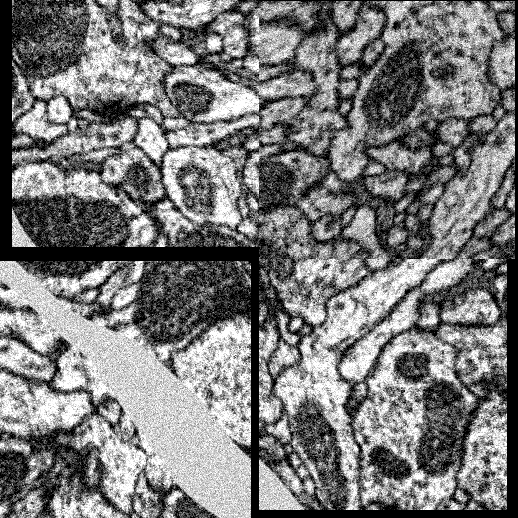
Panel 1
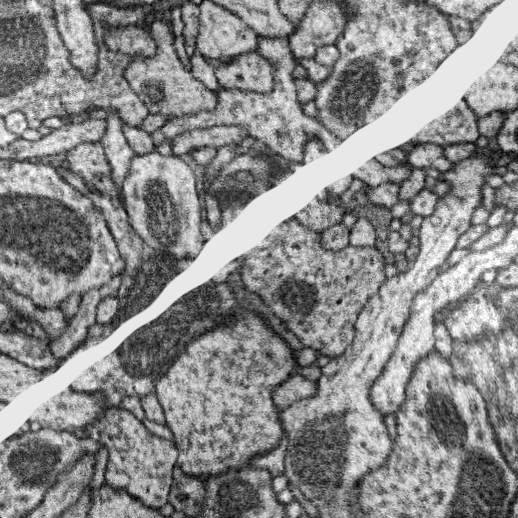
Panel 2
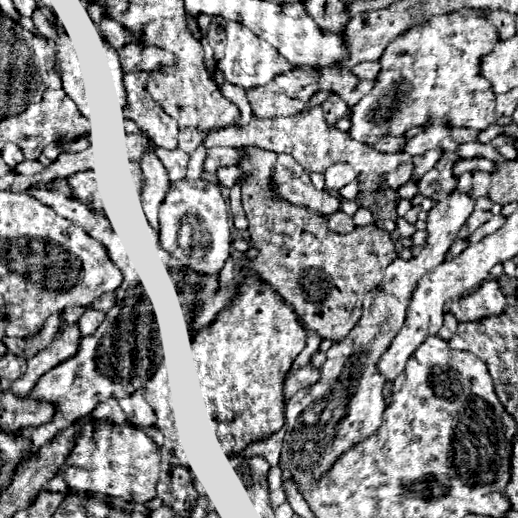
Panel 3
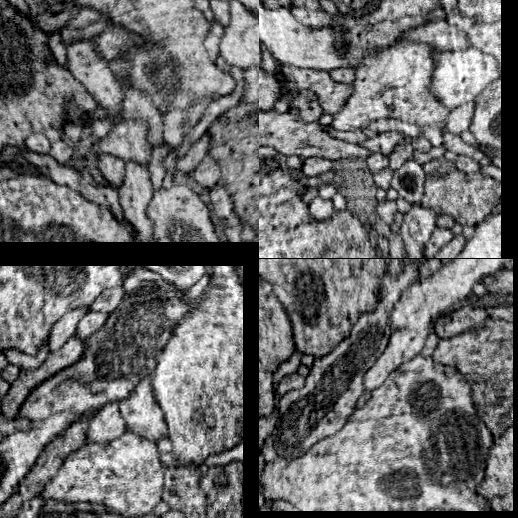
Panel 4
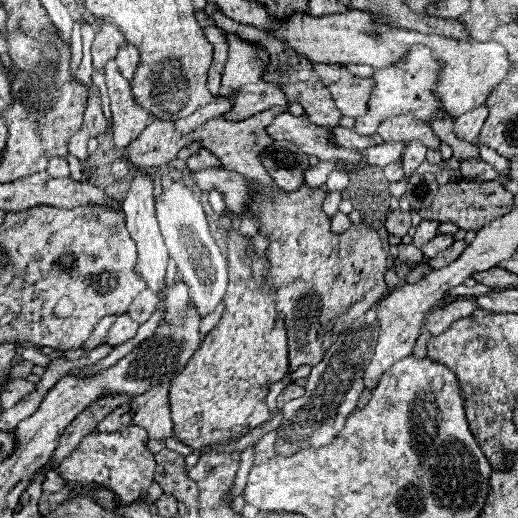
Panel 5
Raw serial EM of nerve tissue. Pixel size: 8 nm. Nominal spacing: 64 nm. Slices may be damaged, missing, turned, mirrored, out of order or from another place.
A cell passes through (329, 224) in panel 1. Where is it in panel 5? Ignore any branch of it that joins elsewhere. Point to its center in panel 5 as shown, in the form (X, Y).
(340, 223)

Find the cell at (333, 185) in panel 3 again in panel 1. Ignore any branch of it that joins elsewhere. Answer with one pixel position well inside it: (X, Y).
(436, 32)

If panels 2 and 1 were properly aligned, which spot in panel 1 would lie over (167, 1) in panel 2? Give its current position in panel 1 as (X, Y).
(199, 14)

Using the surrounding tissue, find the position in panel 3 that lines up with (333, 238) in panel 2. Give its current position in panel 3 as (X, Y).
(335, 224)

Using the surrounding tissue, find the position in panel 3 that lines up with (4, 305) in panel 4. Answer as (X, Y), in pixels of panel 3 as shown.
(4, 299)

